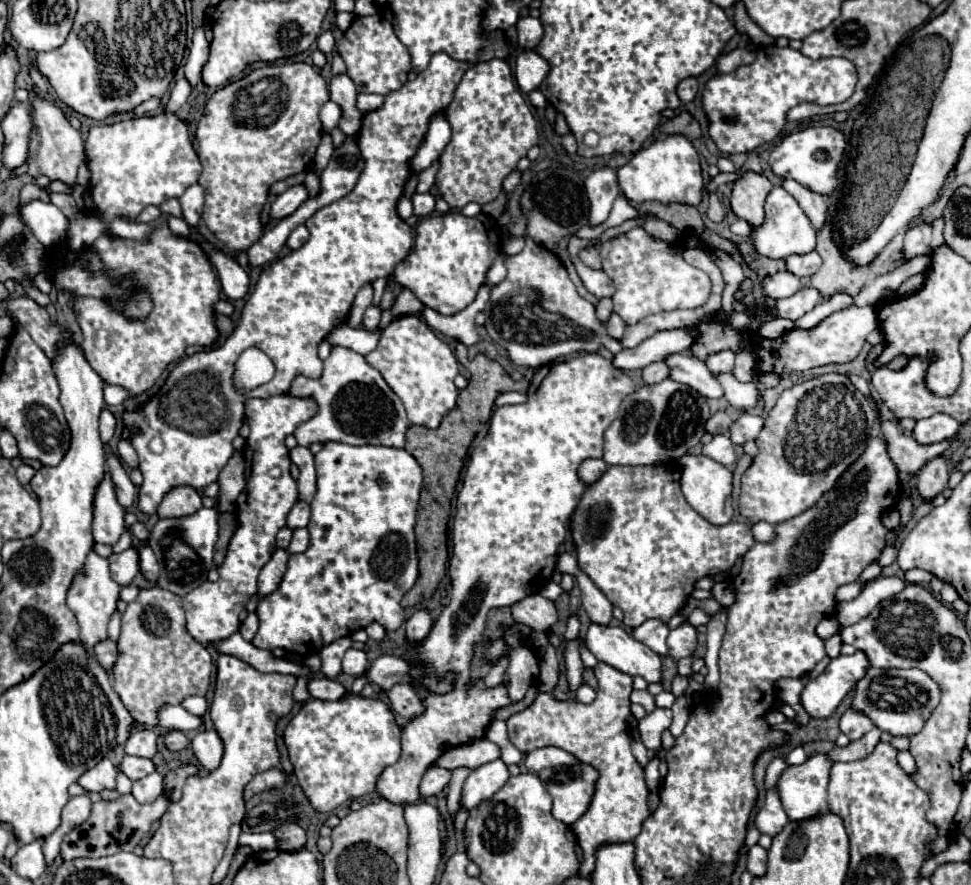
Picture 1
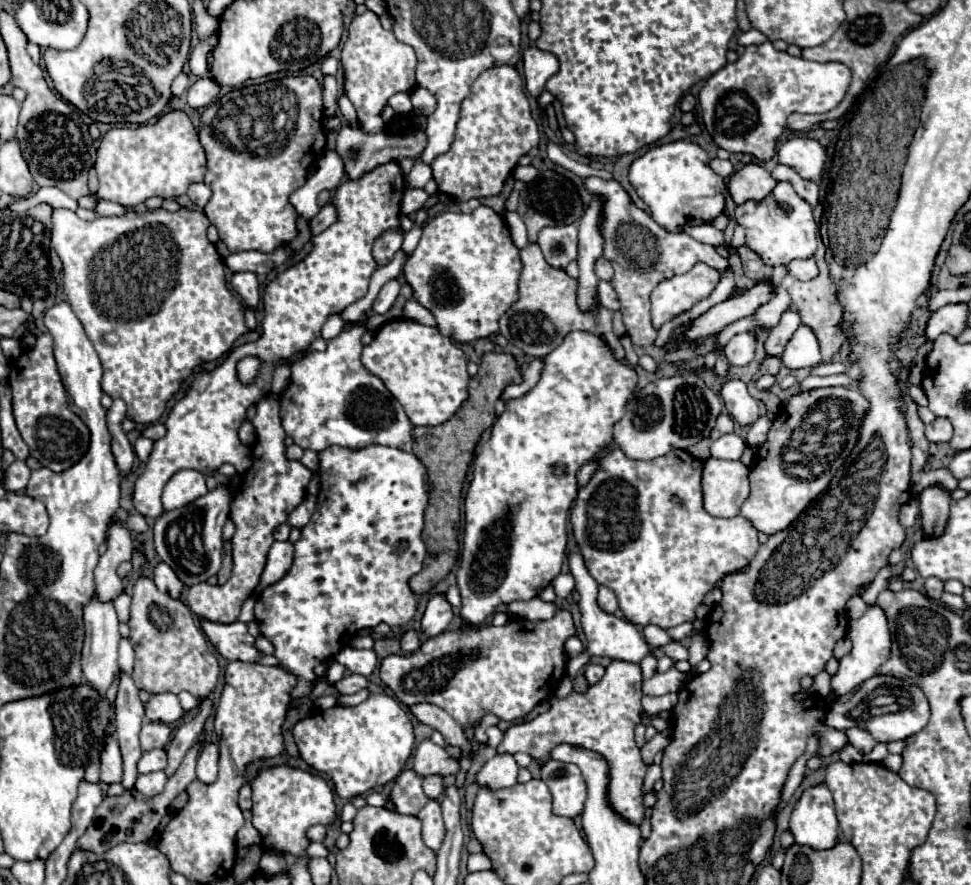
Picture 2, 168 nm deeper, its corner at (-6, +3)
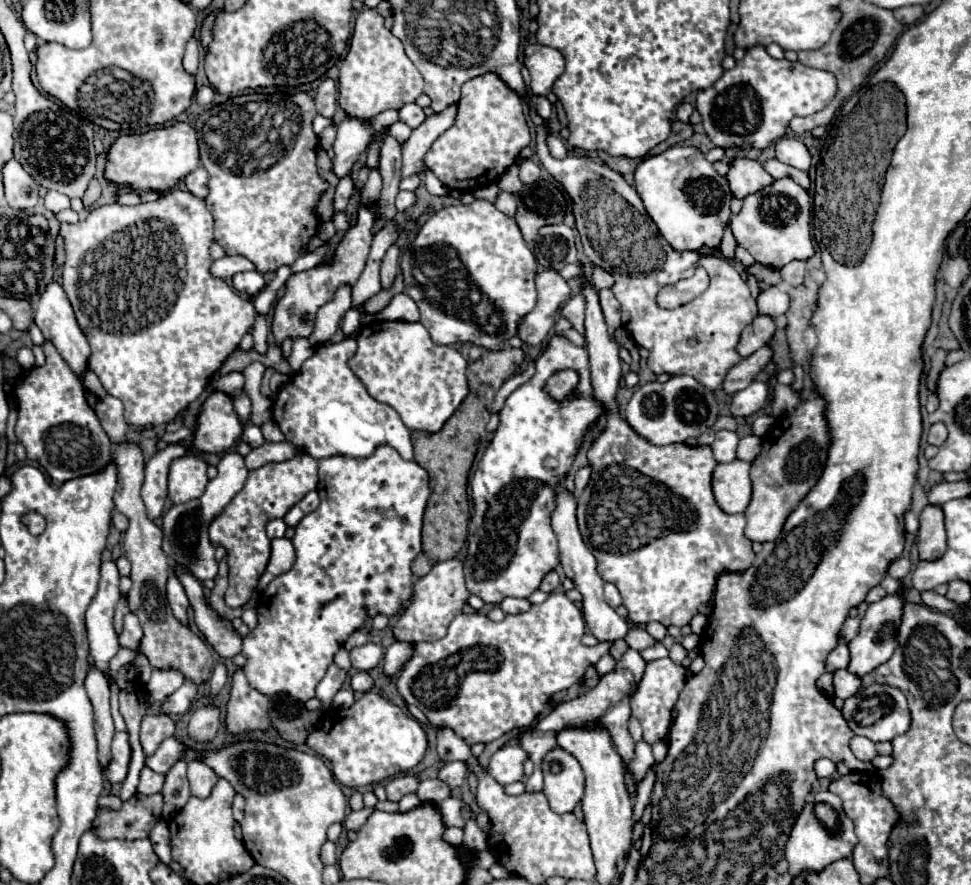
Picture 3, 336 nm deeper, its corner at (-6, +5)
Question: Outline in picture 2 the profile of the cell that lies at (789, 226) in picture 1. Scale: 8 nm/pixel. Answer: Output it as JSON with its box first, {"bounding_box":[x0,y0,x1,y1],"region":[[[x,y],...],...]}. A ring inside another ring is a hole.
{"bounding_box":[735,182,817,266],"region":[[[779,182],[769,196],[759,202],[745,202],[735,208],[735,220],[745,228],[747,246],[767,266],[787,266],[791,260],[811,258],[817,250],[817,224],[811,206],[793,190],[789,182]]]}

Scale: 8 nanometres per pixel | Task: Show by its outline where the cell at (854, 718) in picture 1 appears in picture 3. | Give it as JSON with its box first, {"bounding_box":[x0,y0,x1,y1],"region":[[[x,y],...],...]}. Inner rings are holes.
{"bounding_box":[851,736,877,760],"region":[[[853,736],[851,738],[851,750],[859,760],[873,760],[877,756],[875,744],[867,740],[865,736]]]}

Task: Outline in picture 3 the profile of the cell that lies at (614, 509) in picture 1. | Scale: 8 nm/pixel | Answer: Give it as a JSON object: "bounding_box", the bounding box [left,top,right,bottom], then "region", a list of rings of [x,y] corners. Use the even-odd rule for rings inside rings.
{"bounding_box":[577,274,755,626],"region":[[[579,274],[579,280],[581,280],[581,292],[583,292],[583,298],[587,300],[585,304],[585,338],[587,338],[587,350],[589,350],[589,364],[591,364],[591,384],[593,384],[593,396],[605,406],[605,410],[609,412],[609,420],[607,420],[607,428],[601,432],[601,436],[593,442],[593,446],[589,448],[587,452],[587,458],[589,458],[589,464],[591,464],[591,480],[587,484],[587,488],[581,492],[579,500],[577,500],[577,522],[579,522],[579,532],[583,536],[583,542],[587,544],[587,548],[593,552],[593,556],[597,558],[597,572],[599,576],[605,580],[605,582],[611,582],[619,588],[621,592],[621,598],[623,598],[623,606],[627,608],[629,612],[629,620],[635,622],[635,624],[647,624],[647,622],[661,622],[663,626],[685,626],[693,620],[693,616],[697,614],[697,608],[701,604],[707,604],[713,596],[713,590],[715,590],[715,582],[717,582],[717,576],[721,572],[743,572],[747,570],[753,560],[755,560],[755,552],[751,548],[751,540],[743,534],[745,530],[745,516],[743,514],[725,514],[715,498],[713,498],[713,492],[711,492],[711,474],[713,474],[713,468],[717,466],[713,454],[711,454],[711,448],[709,446],[687,446],[687,444],[669,444],[669,446],[653,446],[649,444],[647,440],[643,440],[641,436],[637,436],[629,426],[627,422],[619,416],[617,412],[617,404],[615,404],[615,392],[617,392],[617,386],[619,386],[619,378],[621,378],[621,358],[619,358],[619,344],[615,342],[615,338],[611,336],[605,320],[603,320],[603,310],[601,310],[601,304],[599,304],[599,294],[597,294],[597,288],[591,284],[591,280],[583,274]]]}

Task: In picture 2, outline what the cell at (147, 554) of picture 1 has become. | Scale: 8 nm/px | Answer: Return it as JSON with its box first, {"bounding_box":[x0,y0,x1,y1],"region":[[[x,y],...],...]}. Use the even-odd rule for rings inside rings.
{"bounding_box":[153,564,185,598],"region":[[[159,564],[157,568],[155,568],[155,576],[153,576],[153,580],[155,580],[155,584],[157,584],[157,588],[163,592],[163,594],[167,594],[167,596],[171,596],[171,598],[181,598],[181,592],[183,592],[183,588],[185,588],[185,584],[177,578],[177,574],[167,566],[167,564]]]}

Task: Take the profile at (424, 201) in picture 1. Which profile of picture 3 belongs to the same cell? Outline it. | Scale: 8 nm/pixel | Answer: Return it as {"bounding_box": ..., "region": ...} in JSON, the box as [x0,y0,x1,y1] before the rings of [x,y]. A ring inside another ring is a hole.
{"bounding_box":[395,192,417,212],"region":[[[399,192],[399,194],[397,194],[397,200],[395,200],[397,212],[409,210],[409,208],[415,204],[415,200],[417,200],[417,194],[415,194],[415,192]]]}

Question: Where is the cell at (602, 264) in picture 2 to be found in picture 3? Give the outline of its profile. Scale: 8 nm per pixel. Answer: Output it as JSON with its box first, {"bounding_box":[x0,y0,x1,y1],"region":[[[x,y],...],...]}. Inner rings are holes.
{"bounding_box":[593,266,613,288],"region":[[[595,266],[593,268],[593,284],[595,284],[595,288],[611,288],[613,286],[613,276],[607,272],[607,270],[603,270],[603,268],[599,268],[599,266]]]}

